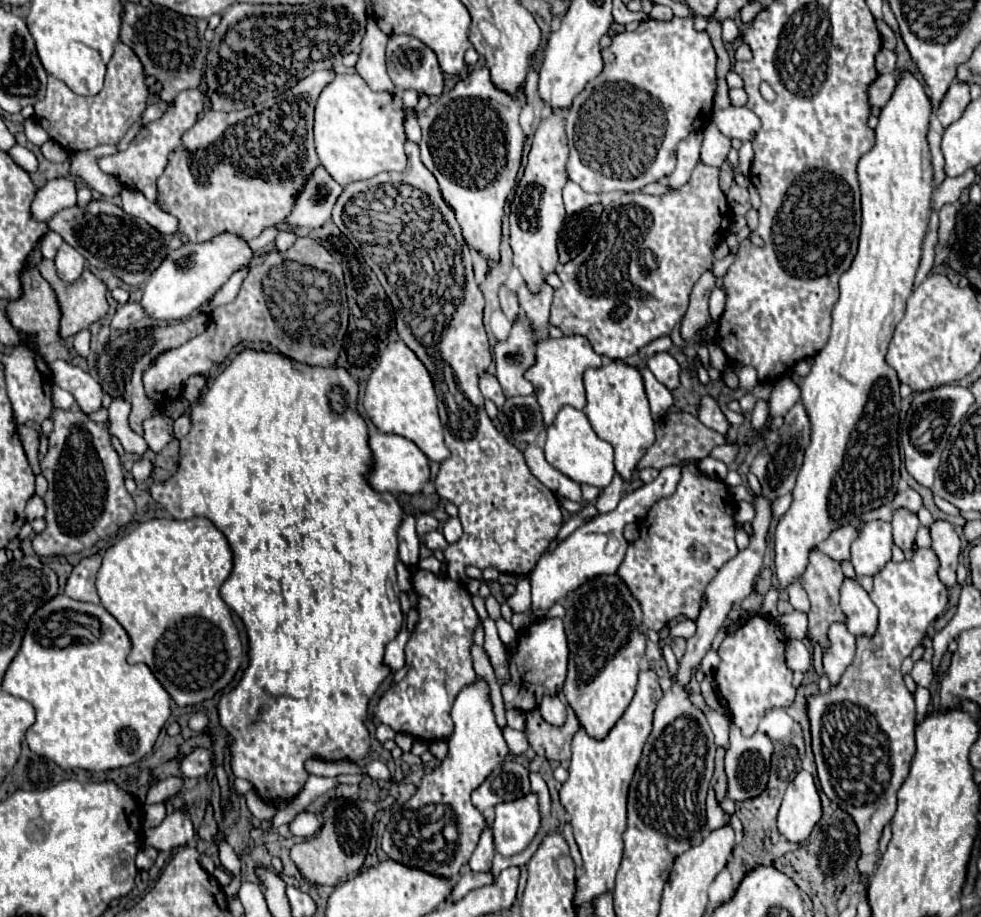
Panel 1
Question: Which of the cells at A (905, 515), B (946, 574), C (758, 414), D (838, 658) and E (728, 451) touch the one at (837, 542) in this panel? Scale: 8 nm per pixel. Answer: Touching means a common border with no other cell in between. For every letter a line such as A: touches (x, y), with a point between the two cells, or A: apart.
A: apart
B: apart
C: apart
D: apart
E: apart

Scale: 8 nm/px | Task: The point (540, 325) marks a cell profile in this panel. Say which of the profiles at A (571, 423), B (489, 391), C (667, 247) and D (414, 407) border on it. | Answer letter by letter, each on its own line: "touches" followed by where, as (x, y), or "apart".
A: apart
B: apart
C: touches (550, 307)
D: apart

